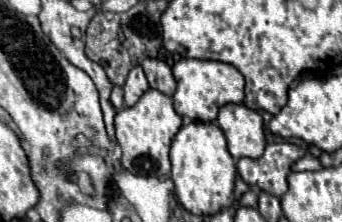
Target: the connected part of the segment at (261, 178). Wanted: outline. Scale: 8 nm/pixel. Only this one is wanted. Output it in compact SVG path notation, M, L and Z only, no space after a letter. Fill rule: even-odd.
M291 142L267 144L261 158L241 158L237 162L237 172L249 186L259 186L273 196L283 196L287 192L287 174L291 164L305 154L305 148Z

